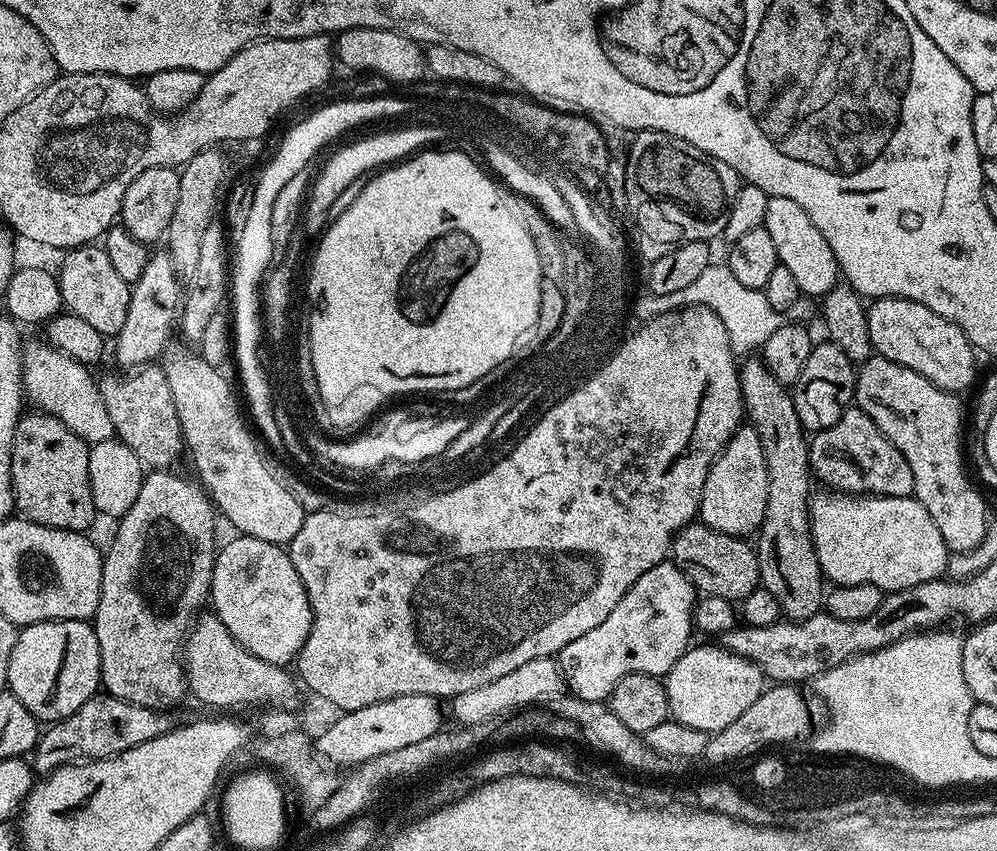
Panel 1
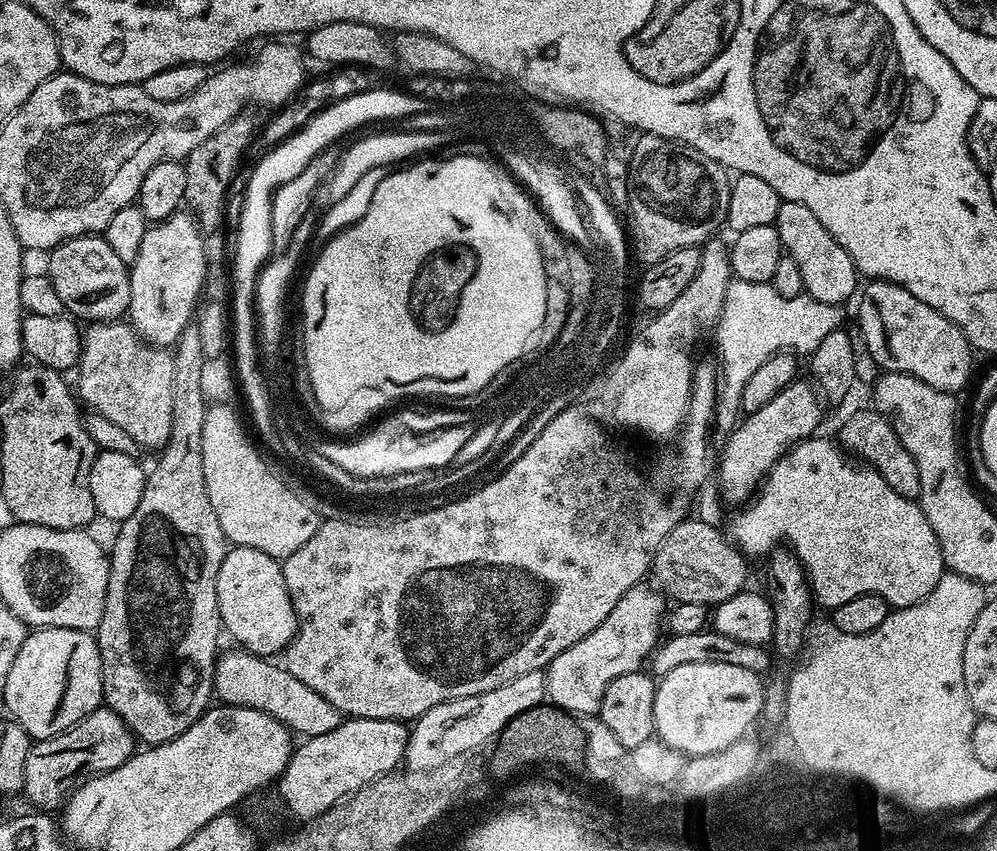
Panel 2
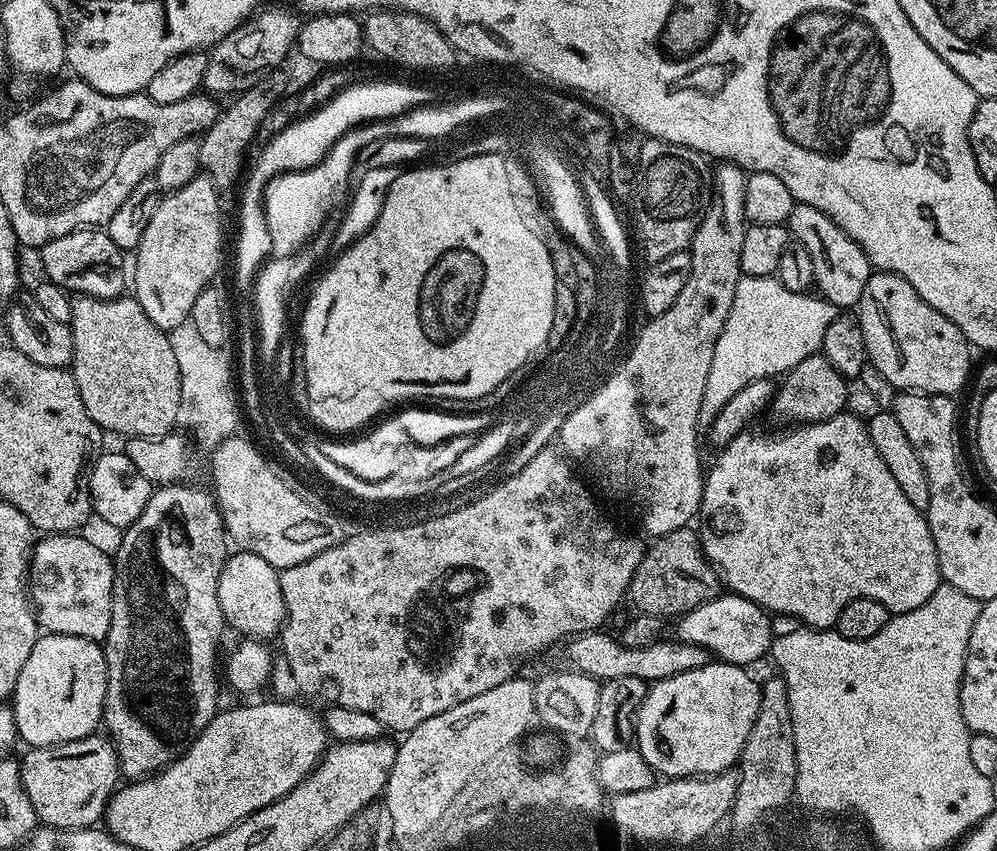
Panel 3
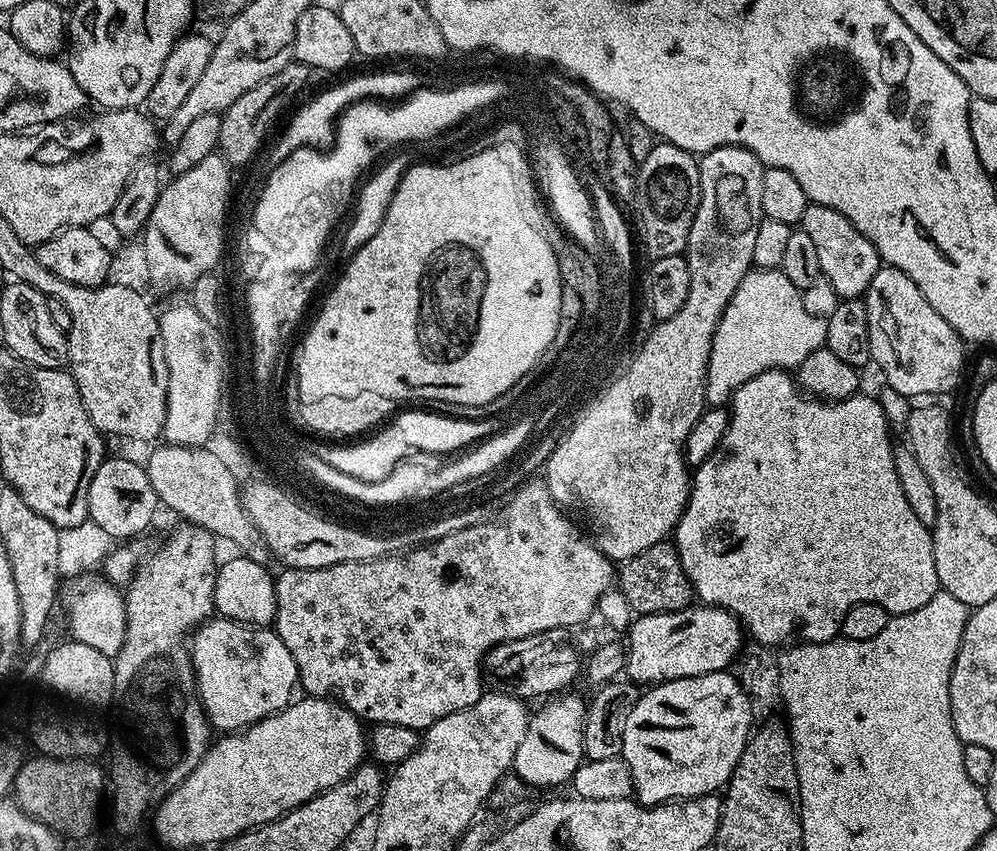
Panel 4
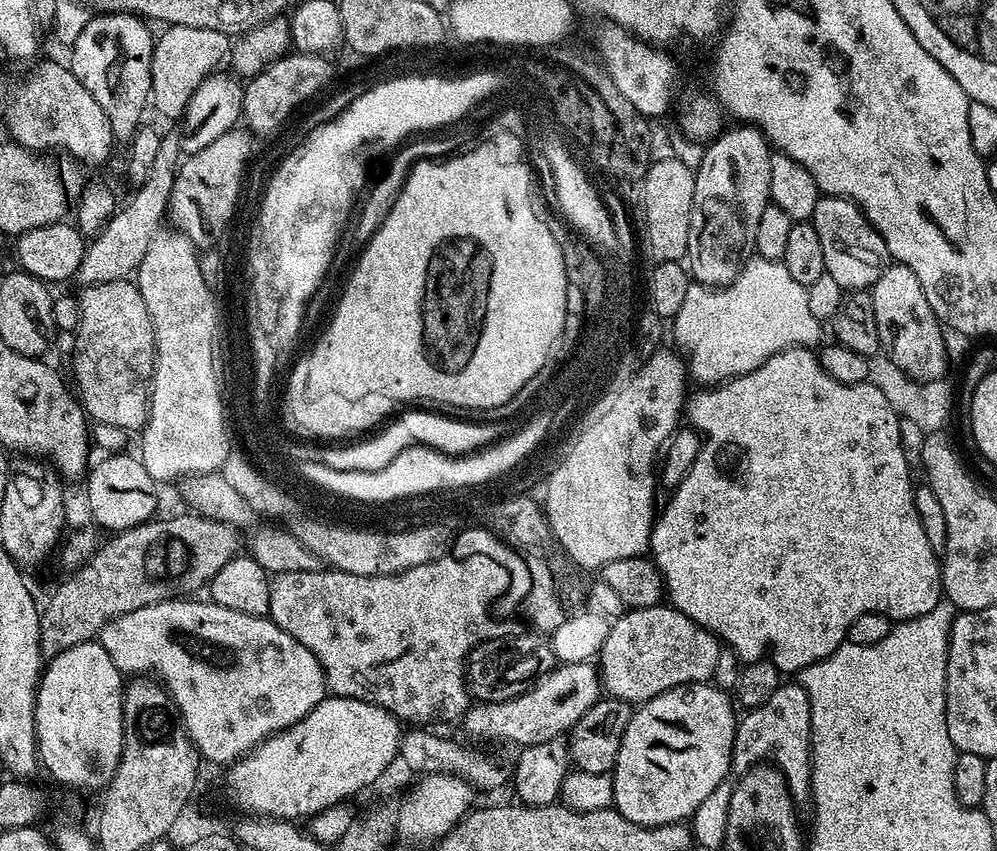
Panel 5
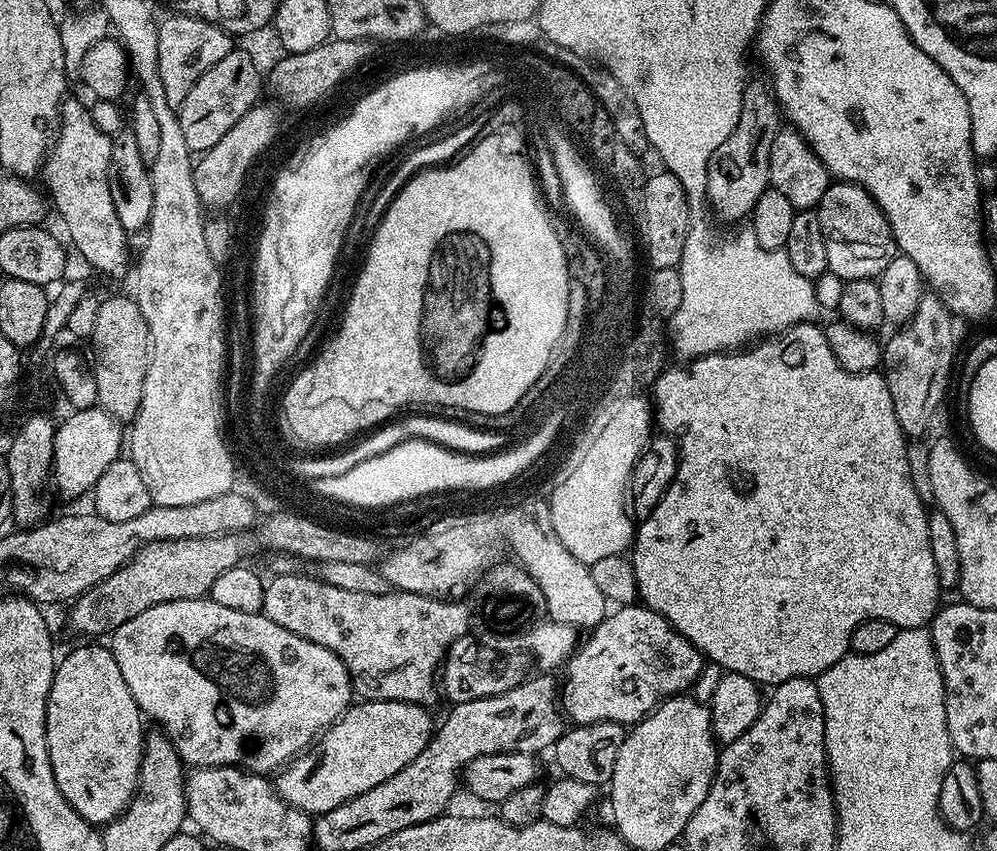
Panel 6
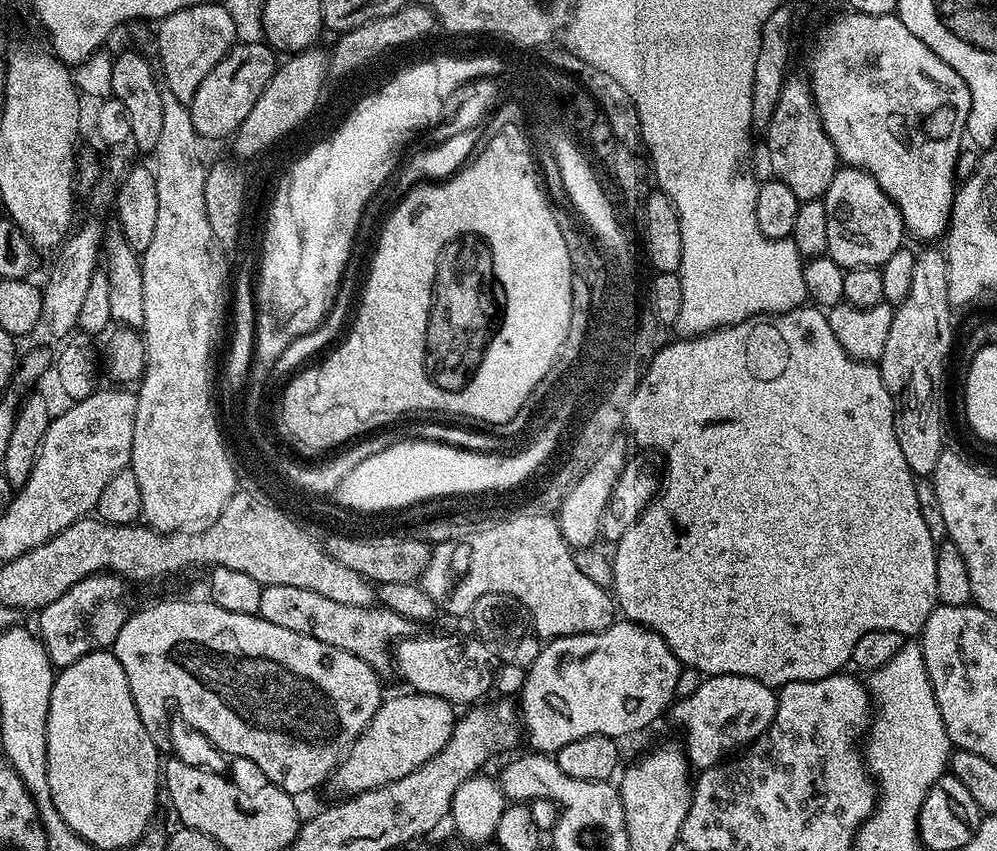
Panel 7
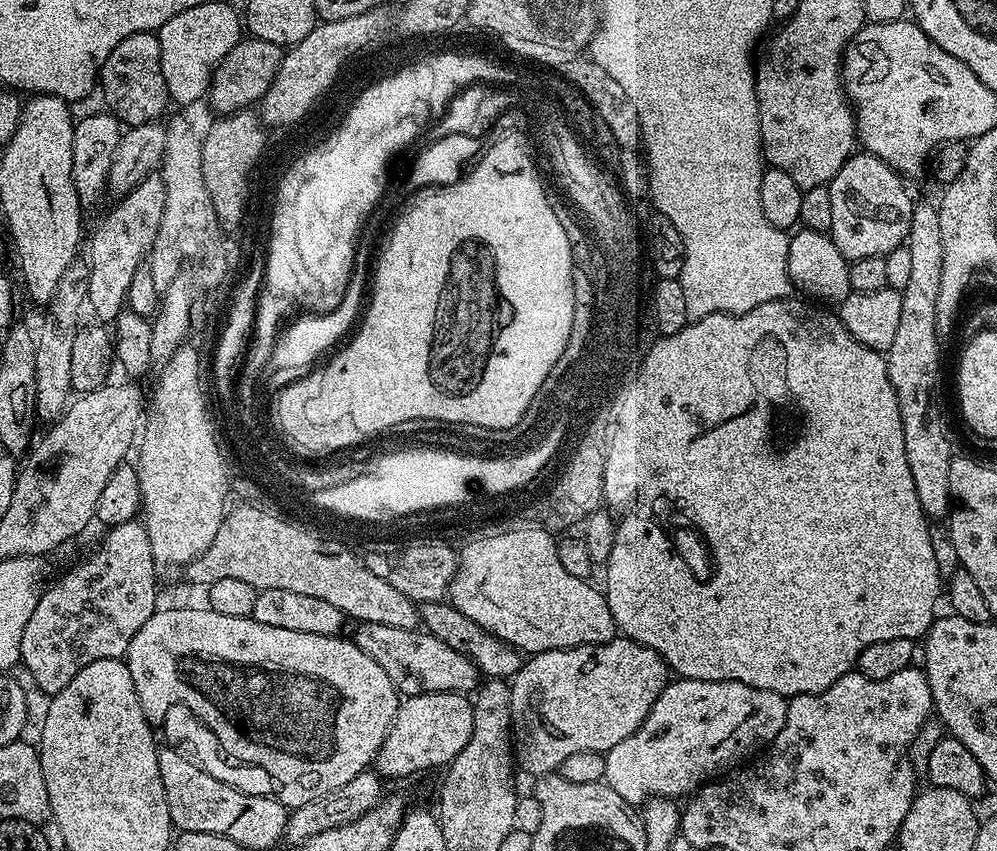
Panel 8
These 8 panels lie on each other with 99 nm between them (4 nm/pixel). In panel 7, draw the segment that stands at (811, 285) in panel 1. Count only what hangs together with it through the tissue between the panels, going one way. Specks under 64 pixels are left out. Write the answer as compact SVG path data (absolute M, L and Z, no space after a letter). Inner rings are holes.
M841 167L822 199L826 206L827 255L841 268L882 266L886 258L890 258L890 254L897 252L905 243L906 229L898 206L870 173L860 168Z

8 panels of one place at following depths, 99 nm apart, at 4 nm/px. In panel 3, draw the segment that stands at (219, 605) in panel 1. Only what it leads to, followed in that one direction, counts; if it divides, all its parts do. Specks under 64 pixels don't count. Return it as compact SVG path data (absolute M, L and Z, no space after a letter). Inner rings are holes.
M236 550L224 562L224 569L218 578L218 602L222 606L225 625L244 638L268 642L279 637L284 626L284 599L280 574L270 566L266 558L245 550Z

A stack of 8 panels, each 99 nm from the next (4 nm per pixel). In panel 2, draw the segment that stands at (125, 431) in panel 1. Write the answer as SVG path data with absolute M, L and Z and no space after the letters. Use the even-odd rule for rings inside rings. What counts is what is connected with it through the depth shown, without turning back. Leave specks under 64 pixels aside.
M106 320L103 322L92 322L83 329L82 339L84 341L84 349L80 352L80 363L78 365L78 373L80 372L80 388L78 384L78 396L85 405L86 403L92 407L91 411L95 415L102 418L110 418L110 422L114 422L114 426L126 430L126 434L130 434L130 438L134 438L134 442L141 449L156 448L163 449L164 443L170 438L170 426L172 425L172 415L174 414L174 362L172 361L173 353L167 348L157 348L155 344L146 344L144 340L136 333L131 323L121 322L120 320Z

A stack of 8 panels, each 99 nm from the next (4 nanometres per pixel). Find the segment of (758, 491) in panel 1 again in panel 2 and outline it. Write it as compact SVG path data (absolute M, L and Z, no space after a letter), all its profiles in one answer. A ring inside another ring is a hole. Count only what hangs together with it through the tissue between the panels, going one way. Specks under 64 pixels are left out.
M793 380L790 386L786 386L786 390L782 390L782 394L774 394L774 398L770 398L762 410L747 413L724 441L724 453L718 456L718 492L727 503L729 500L736 504L732 506L740 506L751 500L763 484L768 471L792 445L817 435L819 428L816 427L824 416L825 405L819 391L805 380Z

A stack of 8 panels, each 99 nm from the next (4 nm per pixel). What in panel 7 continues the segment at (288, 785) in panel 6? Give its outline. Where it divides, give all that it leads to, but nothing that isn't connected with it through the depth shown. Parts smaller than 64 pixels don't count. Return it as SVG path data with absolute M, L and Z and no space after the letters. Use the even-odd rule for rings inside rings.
M412 692L408 696L392 696L381 703L380 709L370 718L363 734L357 738L344 754L335 772L330 777L330 785L336 792L344 792L345 797L356 796L386 786L398 778L406 778L418 766L422 766L446 742L458 719L458 712L448 701L437 696L427 696Z

